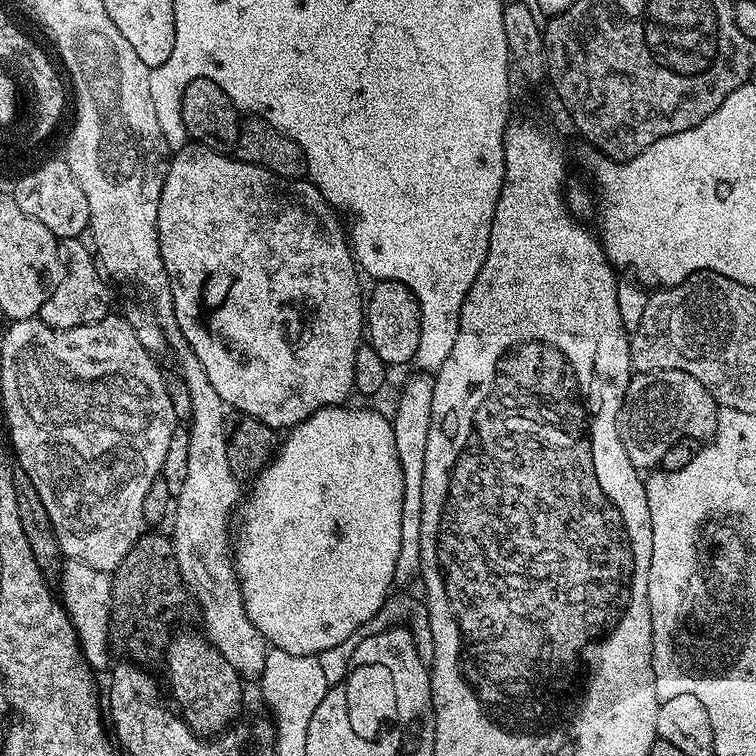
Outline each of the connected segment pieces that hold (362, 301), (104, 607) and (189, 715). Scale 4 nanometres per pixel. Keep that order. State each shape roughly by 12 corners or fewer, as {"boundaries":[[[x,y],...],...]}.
{"boundaries":[[[195,142],[158,246],[229,409],[354,392],[366,292],[301,178]],[[67,559],[64,608],[94,672],[110,663],[112,580]],[[173,635],[164,659],[181,719],[219,735],[243,679],[205,635]]]}

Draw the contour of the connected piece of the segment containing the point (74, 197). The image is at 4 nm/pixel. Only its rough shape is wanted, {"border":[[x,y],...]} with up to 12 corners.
{"border":[[67,159],[10,194],[60,240],[88,232],[90,206]]}

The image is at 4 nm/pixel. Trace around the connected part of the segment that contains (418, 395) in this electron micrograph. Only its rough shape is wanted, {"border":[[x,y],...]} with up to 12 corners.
{"border":[[433,377],[404,384],[391,417],[402,466],[394,584],[420,575],[422,474]]}

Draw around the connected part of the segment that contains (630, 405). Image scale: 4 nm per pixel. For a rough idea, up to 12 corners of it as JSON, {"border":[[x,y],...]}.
{"border":[[682,370],[636,372],[618,423],[636,468],[715,436],[718,405]]}

